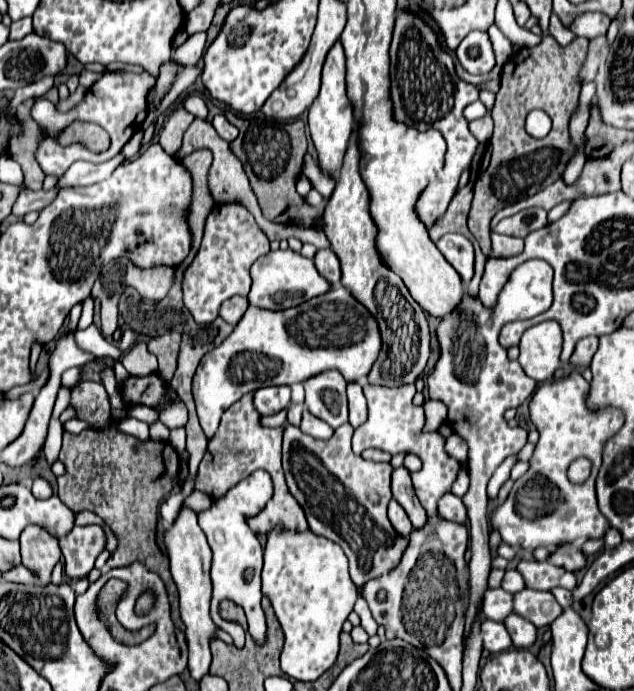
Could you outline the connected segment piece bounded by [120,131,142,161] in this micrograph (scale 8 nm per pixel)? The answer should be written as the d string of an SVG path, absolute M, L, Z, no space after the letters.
M136 131L134 135L132 135L132 139L122 147L122 155L124 155L124 159L128 161L128 159L132 159L136 153L138 153L138 149L140 149L140 139L142 139L142 131Z

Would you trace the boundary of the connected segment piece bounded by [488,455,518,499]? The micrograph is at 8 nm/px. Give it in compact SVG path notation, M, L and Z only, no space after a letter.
M510 455L510 457L506 457L504 459L504 463L494 471L494 475L492 475L492 479L490 479L490 483L488 483L488 497L496 497L498 495L498 491L500 491L500 487L510 479L510 471L512 471L512 467L518 463L518 457L516 455Z

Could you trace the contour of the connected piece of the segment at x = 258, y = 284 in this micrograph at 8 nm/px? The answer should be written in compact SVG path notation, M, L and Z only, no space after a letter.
M290 249L286 251L270 251L268 255L260 257L252 265L252 289L248 293L250 305L270 309L270 311L282 311L296 307L304 301L310 301L318 295L324 295L332 289L332 285L318 273L312 259L302 257L300 253L294 253Z

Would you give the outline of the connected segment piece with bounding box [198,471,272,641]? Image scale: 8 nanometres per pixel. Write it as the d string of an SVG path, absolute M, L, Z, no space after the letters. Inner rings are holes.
M256 471L250 477L246 477L244 481L240 481L240 485L230 489L224 495L224 499L214 501L210 509L206 509L198 515L198 525L206 533L212 553L214 553L214 559L212 559L212 609L214 609L214 613L212 613L212 617L216 617L216 611L220 609L220 603L224 599L234 601L236 605L244 607L244 611L248 615L250 633L256 641L264 641L264 637L266 637L266 621L264 621L264 613L260 609L262 545L260 545L258 537L254 535L254 531L248 529L246 517L248 517L248 511L260 511L260 505L266 505L270 497L272 497L272 479L264 471ZM248 569L254 571L250 581L244 579L244 573ZM222 589L228 589L228 591L222 591Z

